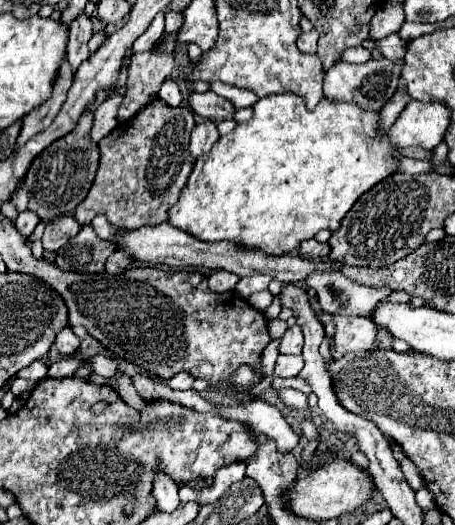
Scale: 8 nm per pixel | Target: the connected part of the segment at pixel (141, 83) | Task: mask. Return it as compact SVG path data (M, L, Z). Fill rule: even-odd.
M157 52L133 54L129 62L129 78L123 92L123 102L119 106L117 118L127 122L153 100L159 92L159 86L173 72L173 54L157 56Z

